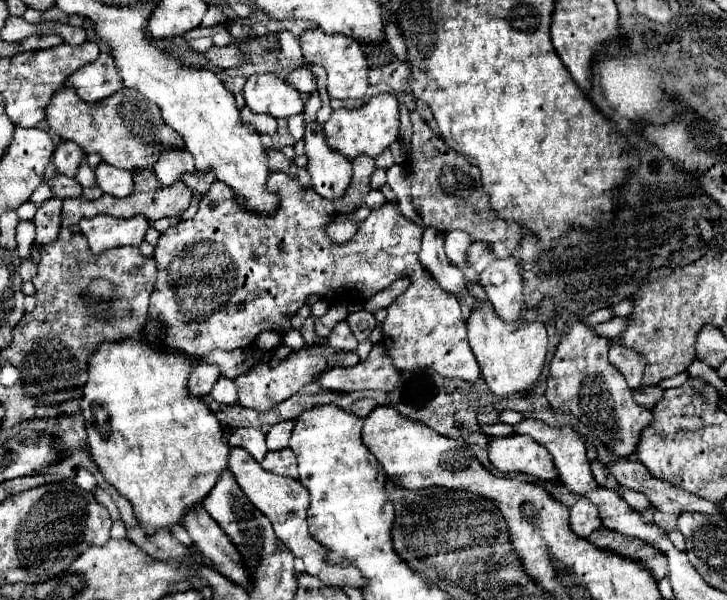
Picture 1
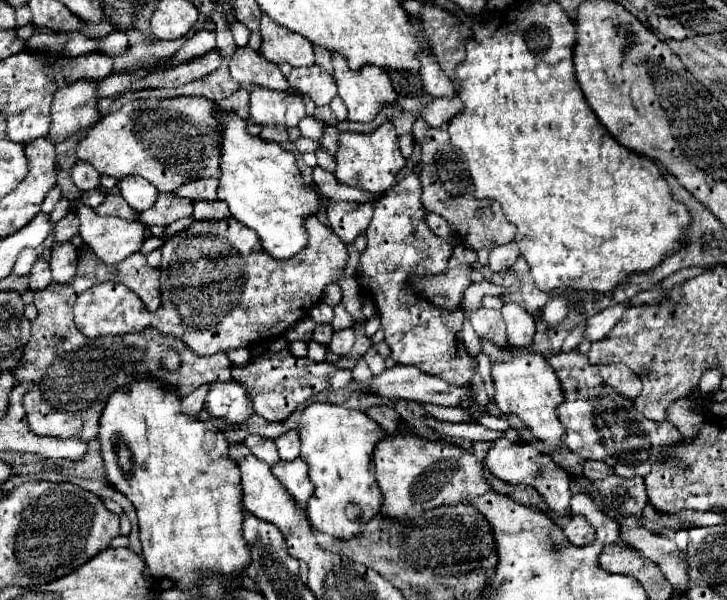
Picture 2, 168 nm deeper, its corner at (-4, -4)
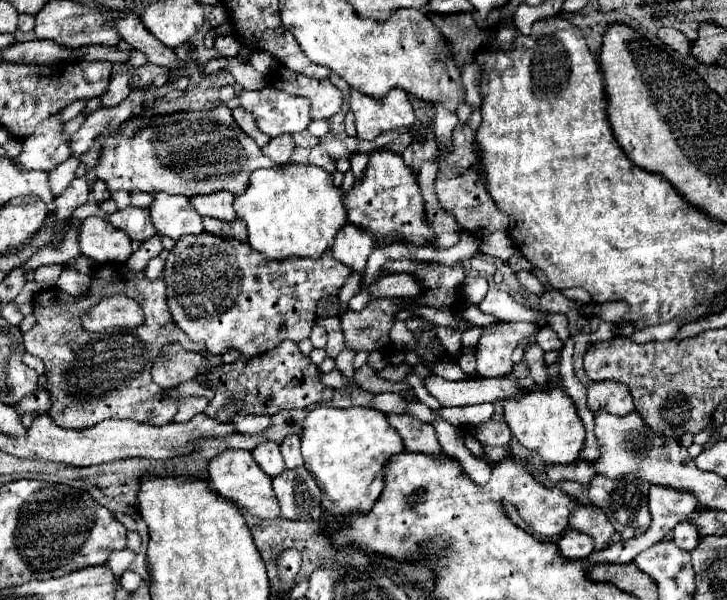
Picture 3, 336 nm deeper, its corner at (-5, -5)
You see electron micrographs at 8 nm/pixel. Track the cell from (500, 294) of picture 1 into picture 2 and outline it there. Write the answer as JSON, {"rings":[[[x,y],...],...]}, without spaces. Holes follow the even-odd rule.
{"rings":[[[506,302],[502,306],[502,316],[508,330],[508,342],[512,346],[528,346],[532,344],[532,336],[536,332],[536,320],[530,312],[514,302]]]}

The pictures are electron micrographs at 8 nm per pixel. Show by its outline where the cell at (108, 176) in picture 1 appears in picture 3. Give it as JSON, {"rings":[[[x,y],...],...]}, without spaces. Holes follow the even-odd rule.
{"rings":[[[155,195],[153,205],[149,209],[151,219],[161,235],[179,241],[185,235],[201,235],[203,219],[191,207],[187,197],[181,195]]]}

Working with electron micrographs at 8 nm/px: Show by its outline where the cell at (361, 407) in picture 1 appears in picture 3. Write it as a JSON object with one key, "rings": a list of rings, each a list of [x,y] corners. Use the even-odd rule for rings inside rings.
{"rings":[[[387,415],[389,423],[399,431],[407,451],[413,453],[425,453],[429,457],[443,457],[443,449],[437,441],[435,429],[429,423],[419,421],[417,417],[411,415]]]}

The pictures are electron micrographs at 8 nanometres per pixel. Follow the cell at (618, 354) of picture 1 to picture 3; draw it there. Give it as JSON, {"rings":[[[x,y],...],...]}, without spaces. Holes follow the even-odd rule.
{"rings":[[[591,383],[587,387],[587,407],[591,411],[603,409],[613,415],[633,413],[633,399],[623,383]]]}

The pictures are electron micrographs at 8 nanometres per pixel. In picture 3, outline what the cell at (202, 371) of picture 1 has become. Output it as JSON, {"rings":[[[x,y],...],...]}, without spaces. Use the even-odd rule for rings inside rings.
{"rings":[[[185,397],[179,401],[179,409],[175,413],[177,423],[187,423],[189,419],[193,419],[197,413],[203,413],[207,407],[207,399],[205,397]]]}

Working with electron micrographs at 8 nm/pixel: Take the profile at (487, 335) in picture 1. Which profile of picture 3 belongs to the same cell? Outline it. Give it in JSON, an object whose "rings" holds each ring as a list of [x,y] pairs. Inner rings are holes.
{"rings":[[[551,383],[547,391],[531,389],[527,395],[515,401],[503,401],[503,415],[513,435],[531,451],[537,451],[547,463],[575,463],[581,459],[585,447],[585,427],[577,415],[571,397],[557,385]]]}

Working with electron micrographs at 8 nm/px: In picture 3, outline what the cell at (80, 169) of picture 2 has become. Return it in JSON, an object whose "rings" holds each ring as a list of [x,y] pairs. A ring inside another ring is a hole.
{"rings":[[[97,179],[97,181],[95,181],[91,197],[93,197],[93,201],[95,201],[97,205],[101,205],[101,203],[103,203],[103,201],[107,201],[107,199],[111,199],[111,193],[107,191],[107,187],[105,187],[105,183],[103,183],[101,179]]]}

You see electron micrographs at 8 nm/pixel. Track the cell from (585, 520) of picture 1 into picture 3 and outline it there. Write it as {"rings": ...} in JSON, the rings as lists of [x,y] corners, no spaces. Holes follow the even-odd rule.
{"rings":[[[575,529],[565,531],[559,541],[559,551],[565,559],[585,559],[593,549],[593,539]]]}

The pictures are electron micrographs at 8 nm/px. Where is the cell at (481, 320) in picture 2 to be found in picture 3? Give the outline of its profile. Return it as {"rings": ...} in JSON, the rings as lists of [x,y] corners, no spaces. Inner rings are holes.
{"rings":[[[503,322],[485,327],[477,347],[477,373],[481,377],[505,377],[513,371],[511,353],[523,337],[539,333],[539,323]]]}

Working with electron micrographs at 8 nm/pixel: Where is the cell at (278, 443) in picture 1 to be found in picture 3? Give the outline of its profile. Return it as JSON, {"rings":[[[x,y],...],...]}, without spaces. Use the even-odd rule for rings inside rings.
{"rings":[[[289,435],[281,443],[281,453],[283,453],[287,469],[301,467],[303,465],[303,455],[301,455],[301,439],[299,439],[299,435]]]}

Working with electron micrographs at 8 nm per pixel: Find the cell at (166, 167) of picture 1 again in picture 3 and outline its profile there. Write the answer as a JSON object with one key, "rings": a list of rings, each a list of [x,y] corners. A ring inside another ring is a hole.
{"rings":[[[219,191],[219,193],[209,193],[209,195],[197,195],[191,197],[191,207],[201,215],[201,217],[215,217],[221,221],[235,221],[237,213],[233,209],[233,195],[229,191]]]}

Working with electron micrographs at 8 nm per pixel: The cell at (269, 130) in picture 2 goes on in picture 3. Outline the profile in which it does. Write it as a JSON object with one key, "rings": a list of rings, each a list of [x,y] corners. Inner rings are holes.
{"rings":[[[281,135],[281,137],[271,139],[267,143],[267,147],[263,147],[263,155],[267,155],[269,159],[275,159],[279,163],[289,163],[293,149],[295,149],[293,137],[291,135]]]}

